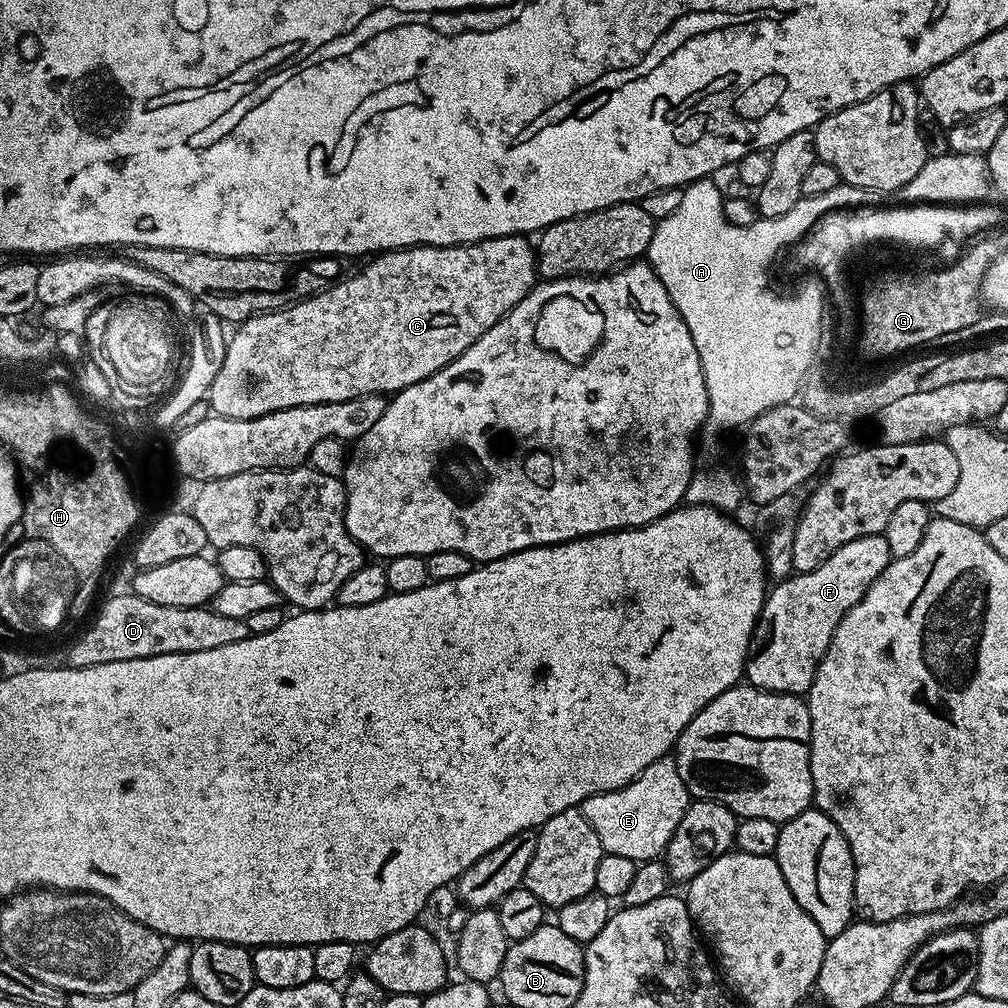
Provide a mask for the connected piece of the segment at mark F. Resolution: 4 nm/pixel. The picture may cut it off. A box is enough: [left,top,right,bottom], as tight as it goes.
[746,536,893,696]

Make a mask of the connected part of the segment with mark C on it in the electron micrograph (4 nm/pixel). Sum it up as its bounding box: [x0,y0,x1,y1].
[206,235,538,418]

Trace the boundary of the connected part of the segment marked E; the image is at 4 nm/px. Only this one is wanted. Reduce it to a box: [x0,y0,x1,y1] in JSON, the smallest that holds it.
[581,757,692,862]

